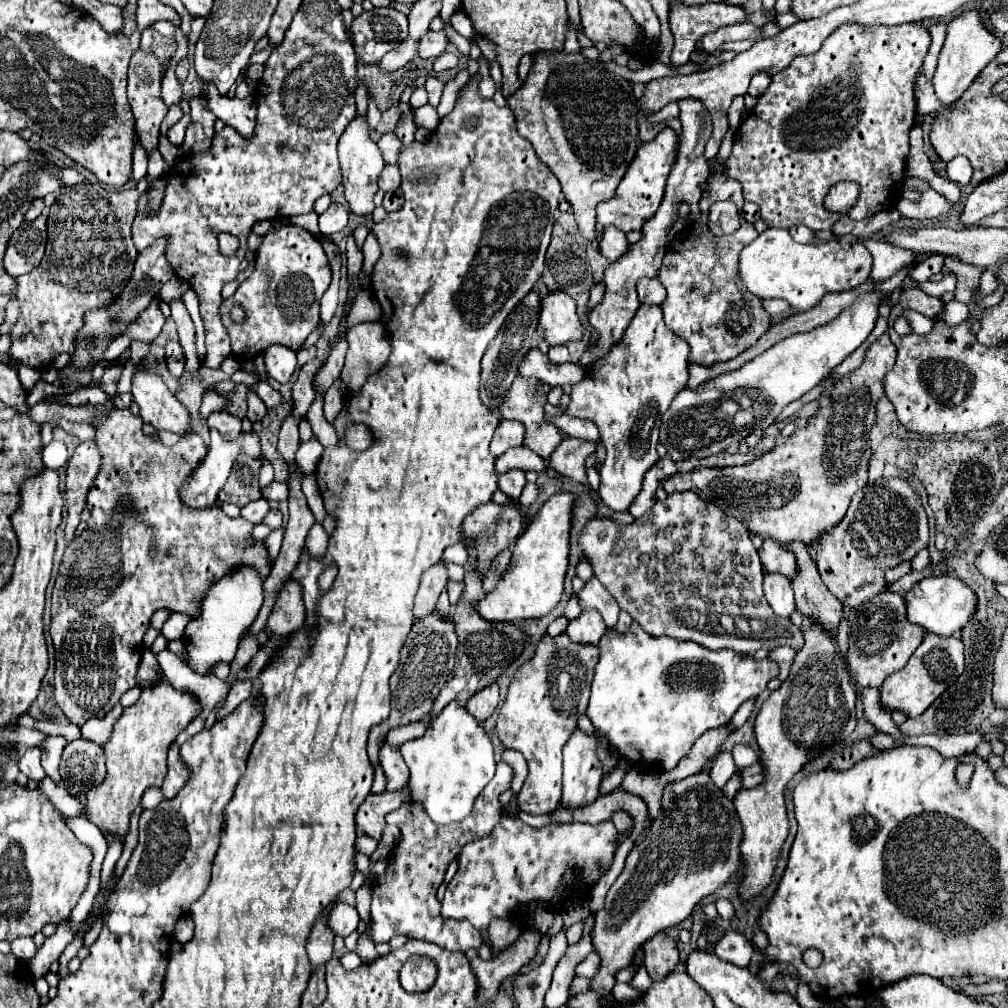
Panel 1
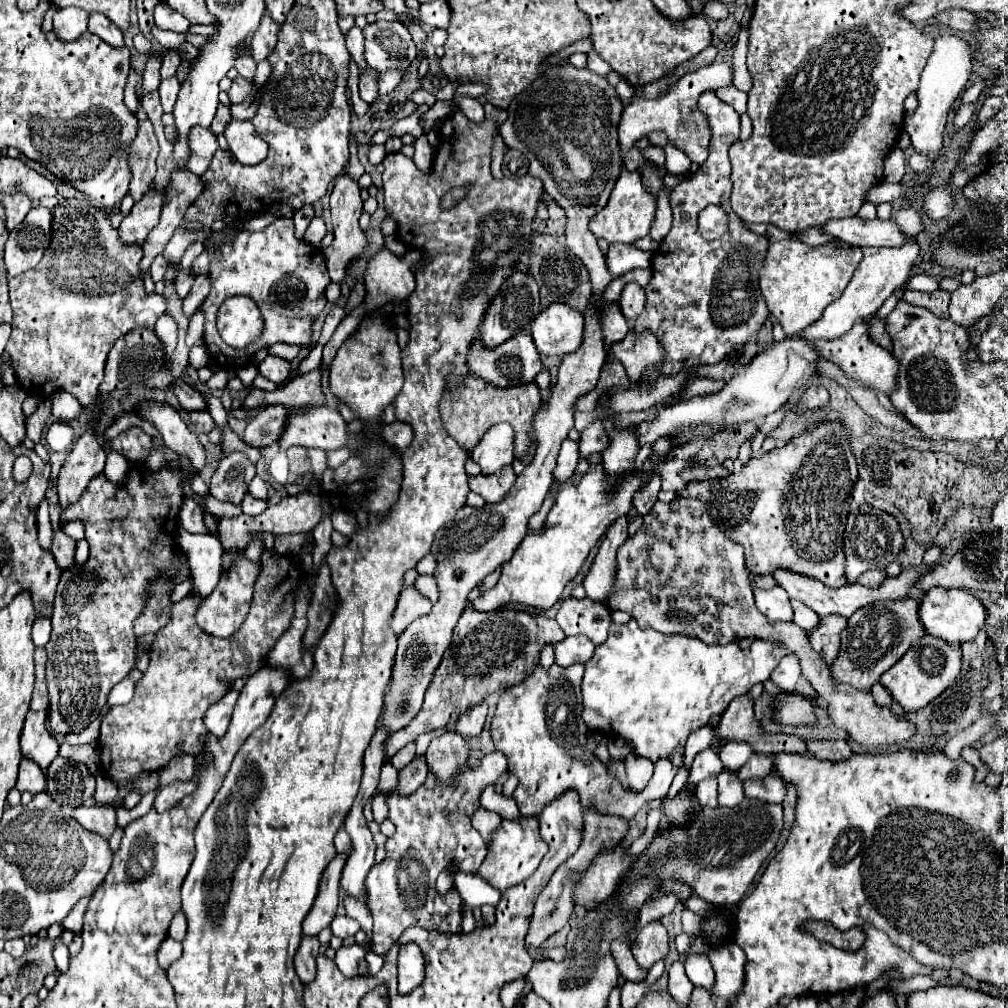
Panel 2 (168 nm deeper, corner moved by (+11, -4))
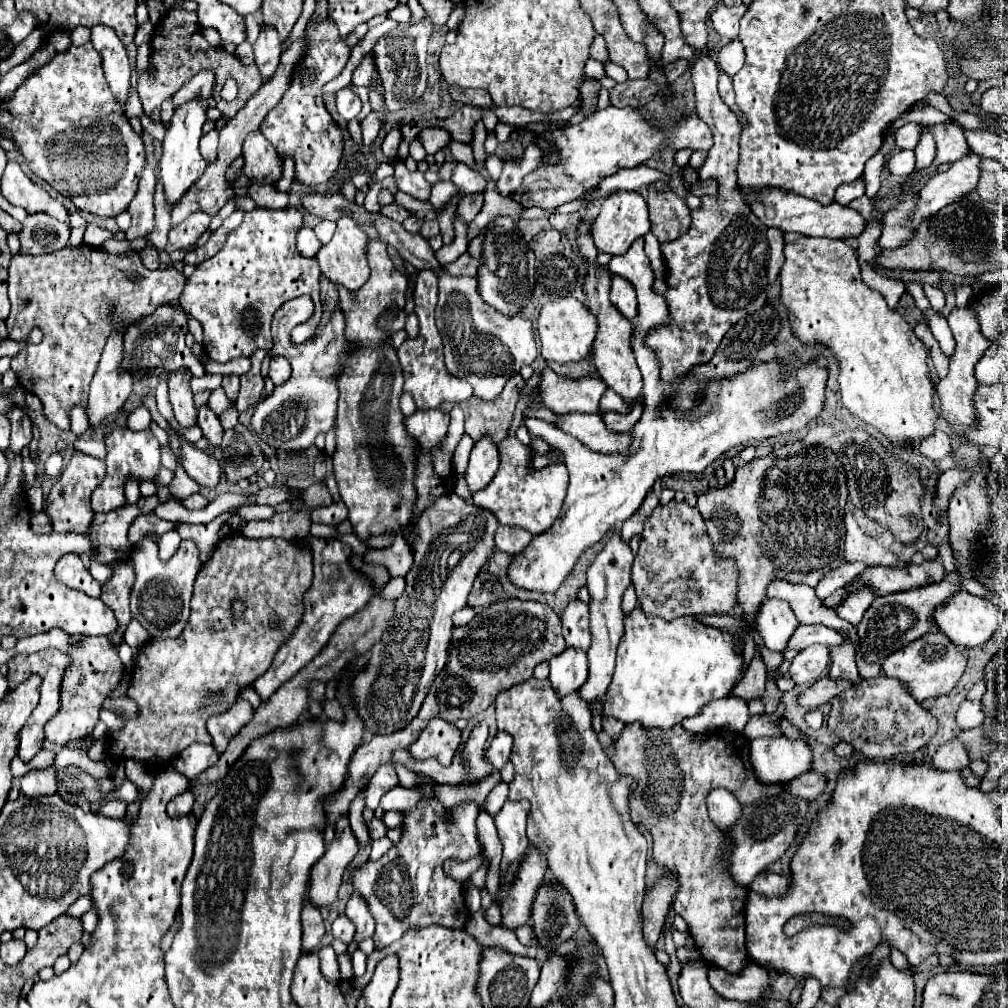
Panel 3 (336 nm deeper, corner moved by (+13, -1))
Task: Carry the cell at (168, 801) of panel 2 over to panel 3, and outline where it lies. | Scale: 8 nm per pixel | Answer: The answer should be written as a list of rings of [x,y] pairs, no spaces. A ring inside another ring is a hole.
[[[185,790],[183,794],[171,798],[171,802],[167,804],[167,814],[169,814],[169,816],[189,814],[189,812],[193,810],[193,802],[195,802],[195,798],[193,798],[191,790]]]

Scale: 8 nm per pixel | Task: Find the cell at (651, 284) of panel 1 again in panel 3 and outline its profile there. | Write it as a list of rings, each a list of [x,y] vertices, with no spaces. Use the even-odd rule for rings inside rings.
[[[613,276],[613,284],[611,284],[611,302],[617,306],[617,310],[627,318],[627,320],[635,320],[637,318],[637,294],[633,290],[633,286],[629,284],[629,280],[621,278],[621,276]]]

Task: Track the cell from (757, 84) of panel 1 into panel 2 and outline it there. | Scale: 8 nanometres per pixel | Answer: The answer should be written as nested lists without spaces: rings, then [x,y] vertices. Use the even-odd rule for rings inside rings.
[[[747,27],[739,33],[735,51],[733,51],[733,85],[739,91],[749,91],[751,89],[751,75],[745,65],[745,53],[747,53]]]

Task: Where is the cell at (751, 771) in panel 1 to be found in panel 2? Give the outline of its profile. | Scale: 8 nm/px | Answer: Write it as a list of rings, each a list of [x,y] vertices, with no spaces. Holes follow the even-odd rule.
[[[769,773],[765,779],[753,779],[745,783],[745,795],[765,803],[783,803],[787,795],[787,785],[775,773]]]

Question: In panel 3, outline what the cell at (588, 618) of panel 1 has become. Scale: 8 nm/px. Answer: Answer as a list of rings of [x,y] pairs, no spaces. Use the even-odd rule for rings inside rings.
[[[565,648],[561,654],[549,660],[549,666],[551,666],[549,680],[559,696],[579,690],[589,676],[587,652],[581,648]]]

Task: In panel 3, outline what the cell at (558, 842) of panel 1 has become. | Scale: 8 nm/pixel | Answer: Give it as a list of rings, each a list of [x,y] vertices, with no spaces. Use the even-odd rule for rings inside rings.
[[[507,800],[503,808],[493,816],[499,840],[503,844],[503,858],[501,858],[501,884],[505,886],[505,874],[509,866],[525,854],[525,848],[529,848],[529,838],[525,832],[525,820],[527,820],[527,800],[517,800],[511,802]]]

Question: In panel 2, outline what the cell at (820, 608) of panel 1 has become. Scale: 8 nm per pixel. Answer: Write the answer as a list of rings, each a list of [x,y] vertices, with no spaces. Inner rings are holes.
[[[827,615],[821,617],[821,625],[809,633],[811,647],[821,655],[821,659],[831,667],[835,661],[835,655],[841,647],[841,631],[847,627],[847,621],[839,615]]]

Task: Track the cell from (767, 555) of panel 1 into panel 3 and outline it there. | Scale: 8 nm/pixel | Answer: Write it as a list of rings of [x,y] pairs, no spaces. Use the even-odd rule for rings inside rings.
[[[859,584],[857,588],[847,586],[845,588],[845,596],[841,600],[839,606],[835,606],[835,614],[843,620],[847,620],[849,624],[857,626],[857,620],[861,620],[861,616],[865,614],[865,610],[869,608],[869,604],[877,598],[877,590],[869,588],[867,584]]]

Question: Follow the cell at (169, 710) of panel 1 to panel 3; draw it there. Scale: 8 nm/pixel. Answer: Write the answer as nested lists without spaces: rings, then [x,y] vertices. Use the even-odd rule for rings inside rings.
[[[237,532],[223,538],[215,548],[213,558],[197,572],[191,598],[191,616],[183,632],[177,638],[151,638],[139,650],[127,694],[139,706],[139,712],[135,716],[121,710],[115,712],[125,726],[111,732],[109,756],[157,766],[157,762],[171,760],[193,742],[209,744],[211,736],[205,728],[207,718],[229,708],[229,704],[237,698],[239,688],[251,686],[253,680],[271,666],[277,650],[287,642],[303,618],[303,596],[309,590],[311,580],[311,552],[303,542],[289,542],[283,538],[249,540]],[[233,598],[247,602],[247,610],[241,618],[233,618],[229,612],[229,602]]]

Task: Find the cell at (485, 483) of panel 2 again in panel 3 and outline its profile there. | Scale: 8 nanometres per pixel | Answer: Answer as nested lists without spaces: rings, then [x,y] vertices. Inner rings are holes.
[[[505,438],[501,444],[501,464],[495,478],[483,490],[473,494],[473,504],[481,508],[489,508],[499,524],[521,526],[533,534],[541,534],[553,526],[559,516],[559,510],[565,500],[565,490],[569,482],[569,474],[565,464],[545,466],[543,470],[529,472],[525,468],[525,460],[529,460],[529,448],[523,446],[517,438]]]

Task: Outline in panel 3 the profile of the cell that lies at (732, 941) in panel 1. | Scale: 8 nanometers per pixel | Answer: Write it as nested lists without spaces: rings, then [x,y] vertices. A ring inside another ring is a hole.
[[[749,962],[741,972],[729,974],[727,970],[721,970],[717,966],[709,968],[709,982],[713,990],[723,996],[725,1000],[737,1000],[737,1002],[749,1002],[763,996],[763,992],[769,986],[769,972],[765,972],[761,966]]]

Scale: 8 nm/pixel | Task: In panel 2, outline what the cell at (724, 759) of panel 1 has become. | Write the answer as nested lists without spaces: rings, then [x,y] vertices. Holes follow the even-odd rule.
[[[711,775],[707,779],[703,779],[701,783],[697,783],[695,787],[695,797],[699,799],[699,803],[703,807],[711,807],[715,809],[717,803],[717,775]]]

